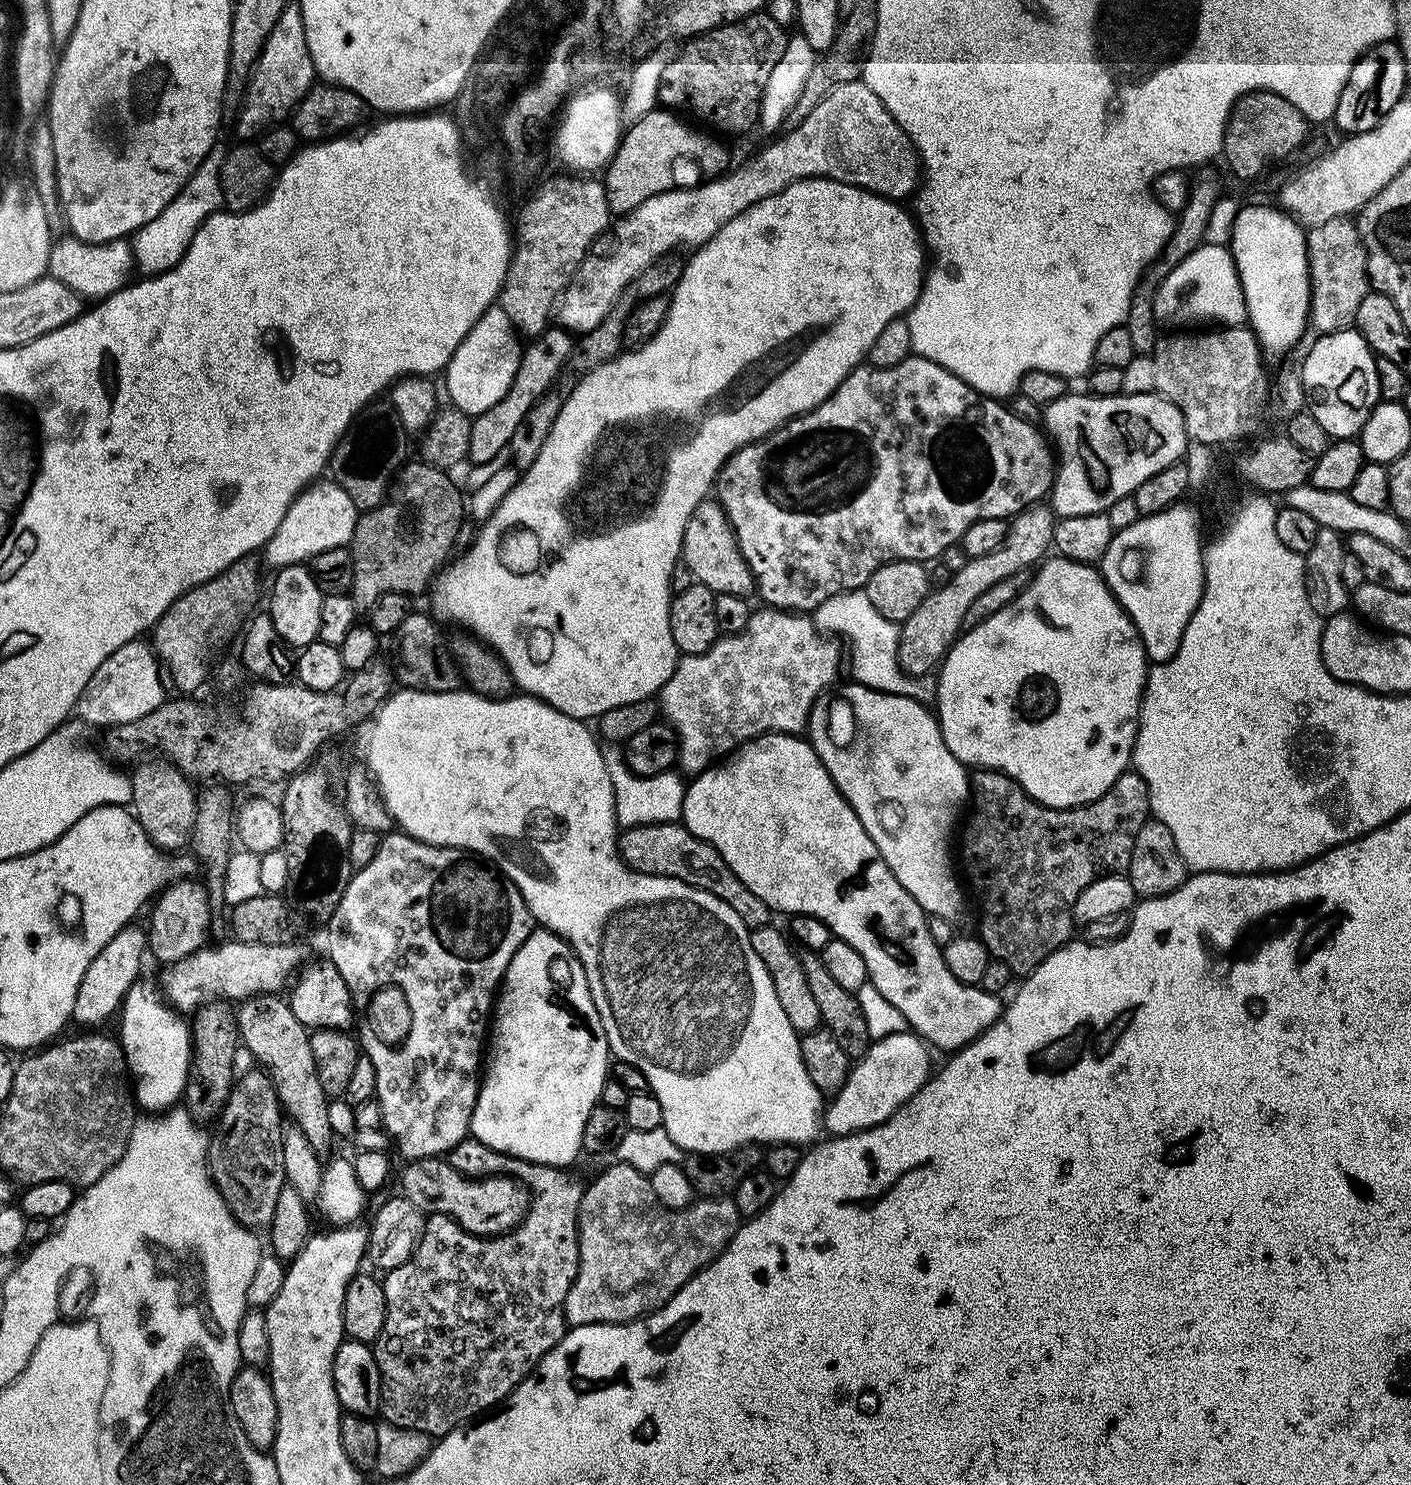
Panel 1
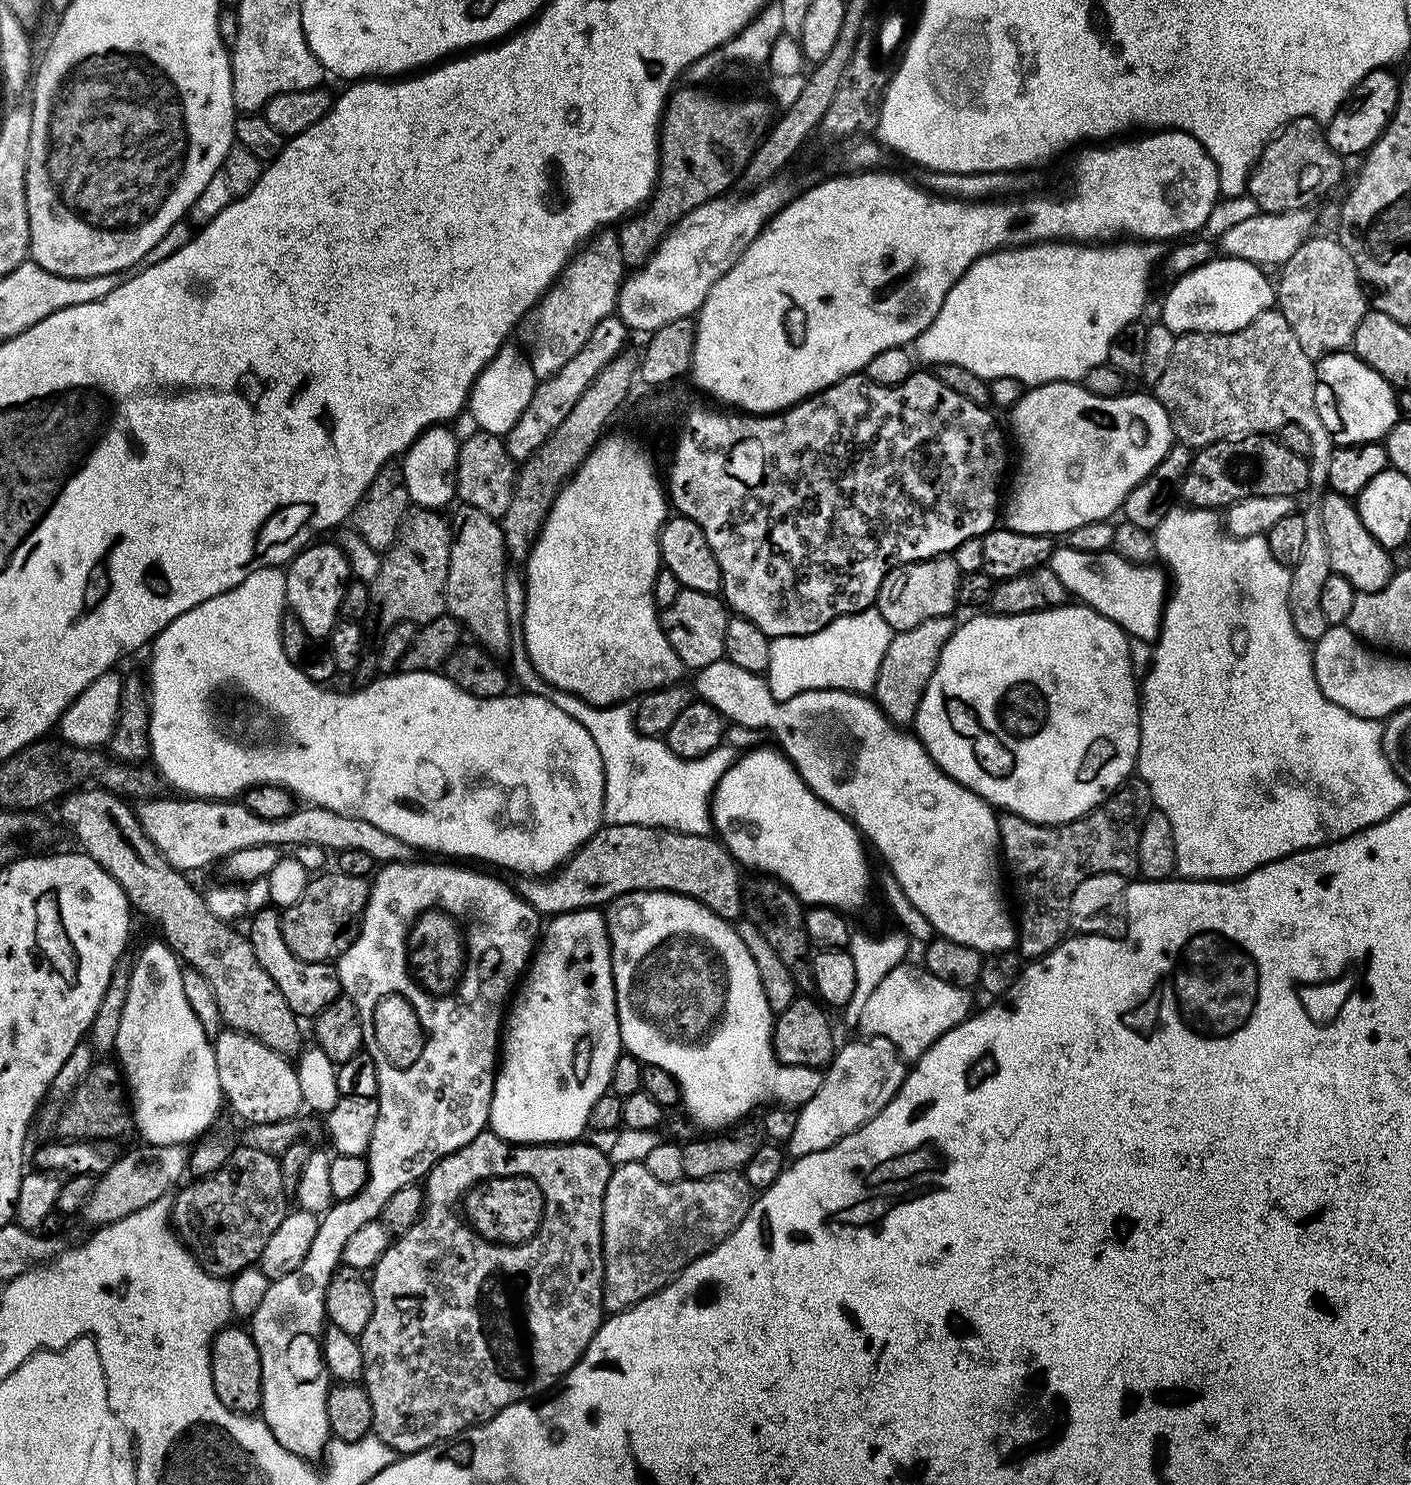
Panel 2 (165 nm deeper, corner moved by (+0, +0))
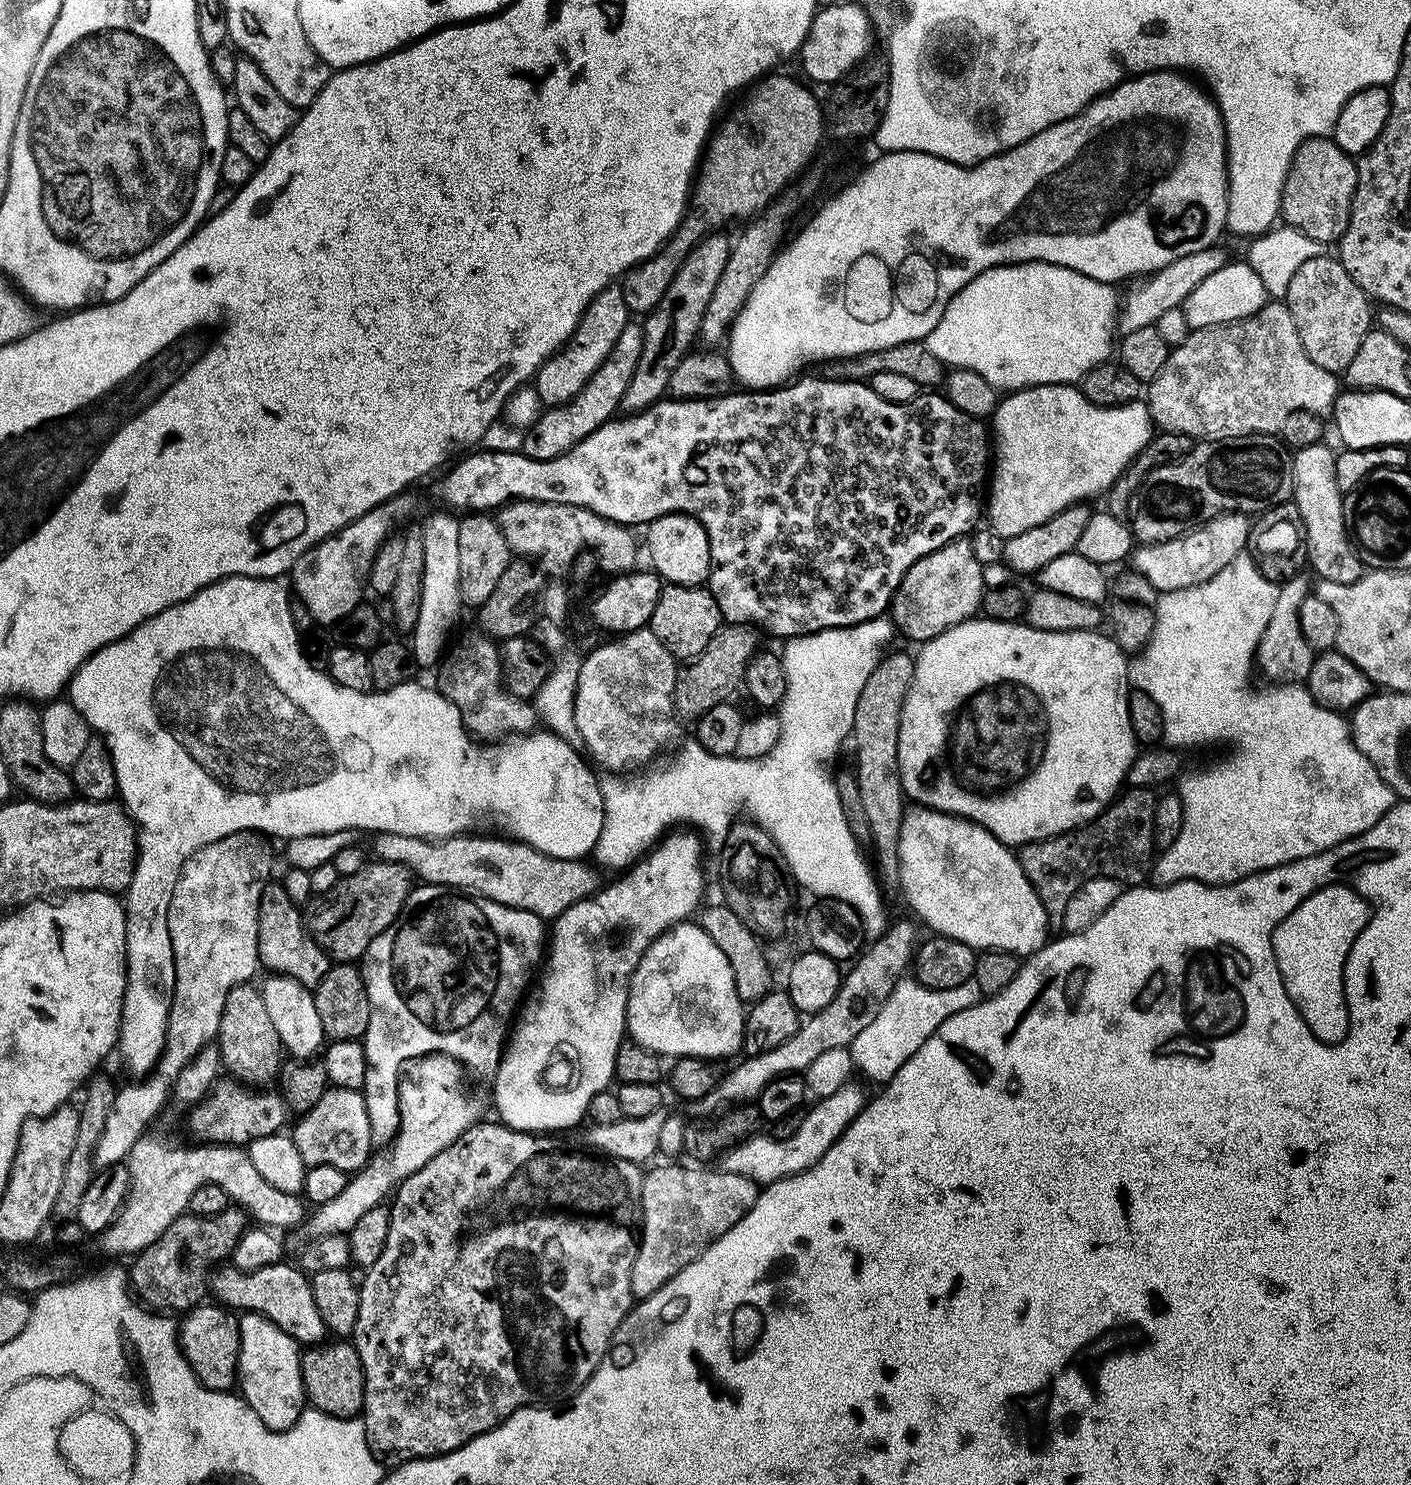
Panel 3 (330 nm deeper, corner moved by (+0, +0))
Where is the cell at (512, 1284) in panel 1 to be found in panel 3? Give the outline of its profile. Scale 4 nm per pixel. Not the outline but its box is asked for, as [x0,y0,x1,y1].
[350,1122,642,1466]

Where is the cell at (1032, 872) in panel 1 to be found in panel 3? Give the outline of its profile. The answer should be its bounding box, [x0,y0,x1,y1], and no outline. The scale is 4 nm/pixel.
[1019,787,1158,929]

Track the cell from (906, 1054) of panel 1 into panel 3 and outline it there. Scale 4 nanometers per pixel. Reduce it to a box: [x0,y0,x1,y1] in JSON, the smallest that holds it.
[719,1082,866,1186]

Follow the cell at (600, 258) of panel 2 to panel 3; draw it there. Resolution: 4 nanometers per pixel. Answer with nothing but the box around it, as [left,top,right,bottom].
[534,286,630,408]

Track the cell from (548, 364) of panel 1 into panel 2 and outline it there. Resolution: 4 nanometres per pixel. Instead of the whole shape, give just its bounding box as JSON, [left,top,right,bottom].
[504,314,630,462]

